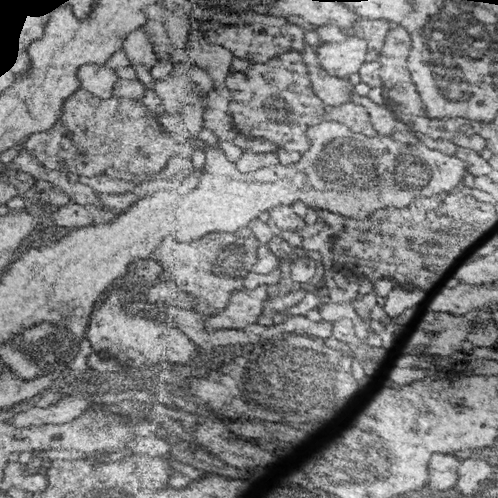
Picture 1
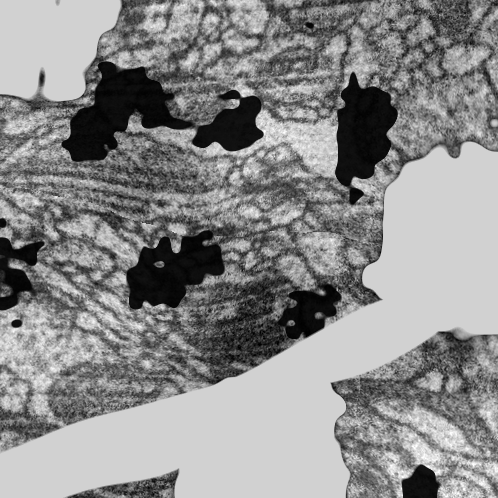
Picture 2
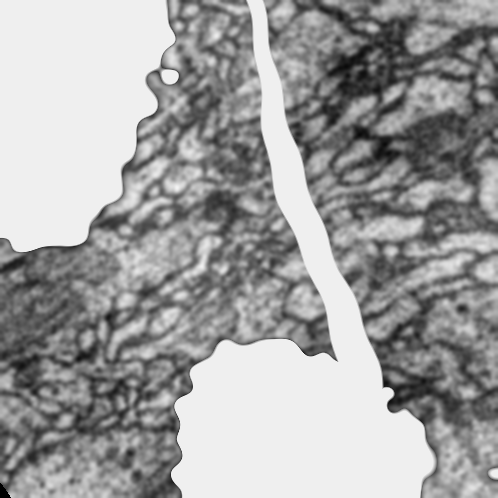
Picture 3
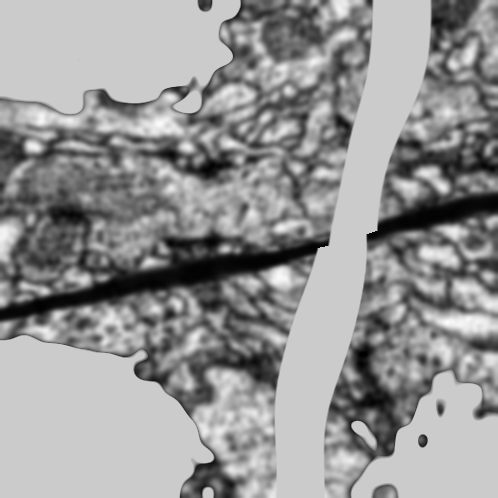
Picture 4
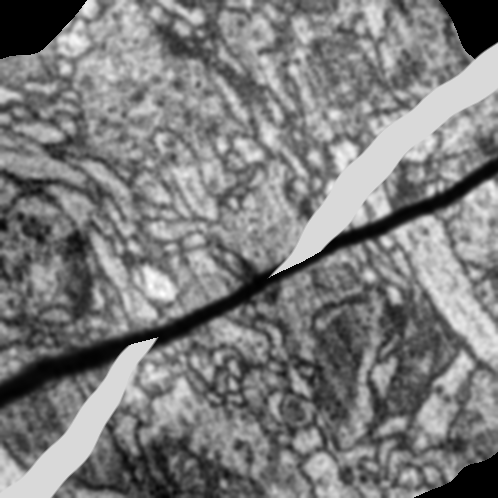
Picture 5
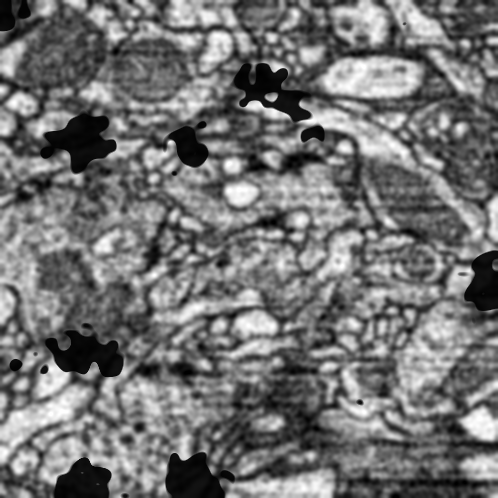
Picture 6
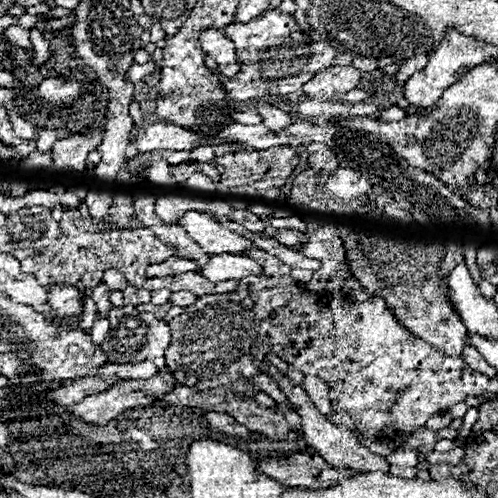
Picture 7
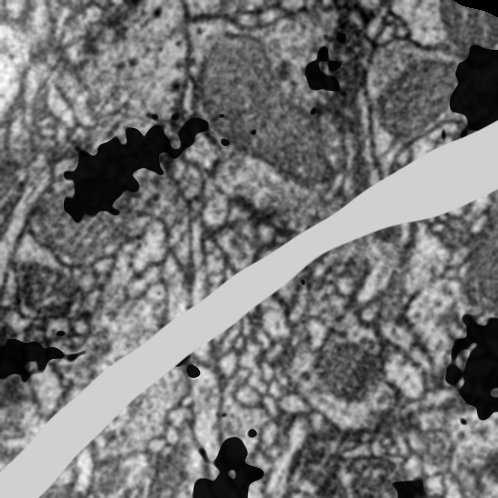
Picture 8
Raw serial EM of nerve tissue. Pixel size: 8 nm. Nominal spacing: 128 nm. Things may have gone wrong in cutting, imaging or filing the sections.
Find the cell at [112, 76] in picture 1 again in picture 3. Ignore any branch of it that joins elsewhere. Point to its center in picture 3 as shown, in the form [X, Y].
[277, 18]

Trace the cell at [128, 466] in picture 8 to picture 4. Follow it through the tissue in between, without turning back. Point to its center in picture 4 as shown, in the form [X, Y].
[79, 282]

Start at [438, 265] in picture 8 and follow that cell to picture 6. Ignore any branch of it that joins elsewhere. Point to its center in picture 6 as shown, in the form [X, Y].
[95, 93]

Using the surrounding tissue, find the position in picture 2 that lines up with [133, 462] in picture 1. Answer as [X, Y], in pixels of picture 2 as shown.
[369, 468]

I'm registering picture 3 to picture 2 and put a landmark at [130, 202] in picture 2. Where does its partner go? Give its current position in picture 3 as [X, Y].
[59, 320]

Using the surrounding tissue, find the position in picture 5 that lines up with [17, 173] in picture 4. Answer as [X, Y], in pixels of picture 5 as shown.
[415, 358]

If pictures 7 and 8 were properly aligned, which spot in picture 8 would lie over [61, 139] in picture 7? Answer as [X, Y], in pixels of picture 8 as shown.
[267, 490]

